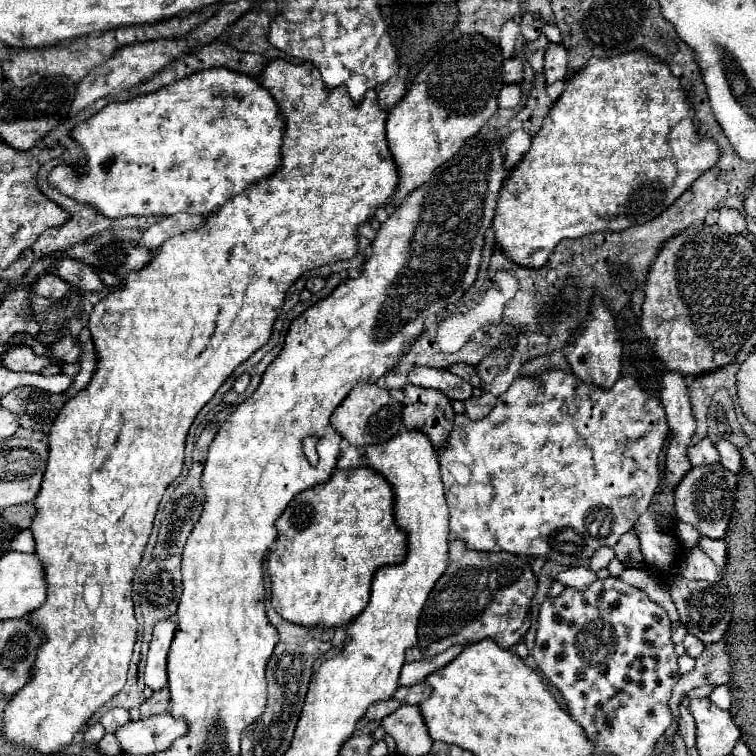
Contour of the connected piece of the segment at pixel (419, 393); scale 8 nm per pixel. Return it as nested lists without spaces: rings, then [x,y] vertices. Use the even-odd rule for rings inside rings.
[[[417,385],[405,387],[405,401],[403,401],[403,423],[407,429],[423,429],[435,451],[439,445],[447,441],[447,433],[451,433],[453,425],[453,407],[451,399],[443,397],[443,393],[435,389],[423,389]]]

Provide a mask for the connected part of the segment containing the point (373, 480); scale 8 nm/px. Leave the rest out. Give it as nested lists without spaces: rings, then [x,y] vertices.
[[[337,469],[327,483],[297,493],[277,519],[277,547],[269,553],[267,569],[275,611],[305,627],[339,627],[355,619],[369,603],[371,577],[379,567],[403,563],[407,557],[407,533],[397,529],[393,515],[394,494],[390,484],[375,469]]]

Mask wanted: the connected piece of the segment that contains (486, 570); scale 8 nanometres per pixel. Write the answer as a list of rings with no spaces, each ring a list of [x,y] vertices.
[[[449,541],[449,567],[435,583],[419,617],[417,639],[423,657],[435,657],[457,643],[495,639],[503,649],[519,643],[531,627],[529,607],[537,591],[531,565],[511,553],[471,551],[463,541]]]

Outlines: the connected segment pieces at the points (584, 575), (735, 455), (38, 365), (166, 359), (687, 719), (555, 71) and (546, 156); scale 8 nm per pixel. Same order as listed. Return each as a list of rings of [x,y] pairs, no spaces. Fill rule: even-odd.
[[[571,567],[571,569],[565,569],[563,573],[559,573],[557,579],[569,587],[587,589],[587,585],[591,585],[595,581],[595,571],[591,571],[589,567]]]
[[[721,439],[721,441],[717,441],[715,445],[717,445],[717,451],[719,451],[719,455],[721,455],[721,463],[723,463],[729,471],[735,471],[735,473],[739,475],[739,473],[743,471],[743,457],[741,457],[739,449],[737,449],[731,441],[727,441],[727,439]]]
[[[9,347],[7,353],[3,355],[3,363],[7,369],[13,371],[27,371],[27,373],[41,373],[43,367],[51,363],[63,363],[63,361],[53,361],[49,357],[37,357],[29,347]]]
[[[275,59],[267,65],[267,69],[261,73],[261,85],[273,95],[277,101],[285,121],[287,129],[283,135],[283,167],[279,173],[271,175],[269,179],[251,185],[243,193],[235,195],[227,205],[217,209],[207,217],[207,223],[191,233],[181,233],[165,241],[157,251],[153,261],[135,273],[129,273],[125,277],[125,287],[123,289],[113,289],[109,295],[105,295],[93,309],[89,317],[89,331],[93,335],[93,343],[97,349],[97,371],[89,383],[89,387],[71,401],[65,403],[61,409],[59,417],[55,419],[51,431],[49,431],[49,463],[47,463],[47,473],[41,483],[41,491],[35,497],[35,507],[37,507],[37,517],[33,519],[31,531],[37,543],[37,555],[45,565],[45,575],[47,575],[47,599],[45,603],[33,611],[27,619],[31,625],[39,627],[47,635],[47,643],[43,643],[37,651],[37,661],[33,667],[33,677],[31,681],[15,693],[5,709],[5,731],[7,739],[13,745],[19,747],[33,747],[43,755],[55,755],[57,751],[63,751],[63,747],[71,745],[79,729],[87,723],[87,719],[103,707],[111,697],[115,697],[127,679],[127,669],[129,661],[133,655],[133,645],[135,645],[135,635],[137,635],[137,621],[133,613],[133,599],[131,599],[131,581],[133,581],[133,571],[137,569],[143,549],[147,545],[147,539],[151,535],[153,519],[157,505],[165,493],[165,489],[181,475],[183,467],[183,449],[185,449],[185,435],[197,417],[197,413],[203,409],[203,405],[217,393],[217,389],[223,385],[223,381],[235,371],[237,365],[241,365],[245,359],[249,359],[257,349],[261,349],[269,337],[273,323],[283,309],[287,289],[307,271],[335,263],[335,261],[349,261],[357,255],[357,237],[359,237],[359,227],[363,223],[369,223],[377,209],[389,207],[391,199],[395,197],[395,189],[399,185],[399,173],[397,165],[391,157],[391,151],[387,149],[387,137],[385,137],[385,121],[387,121],[387,111],[379,109],[379,101],[375,97],[375,91],[369,89],[359,105],[355,105],[347,93],[347,87],[335,87],[329,89],[323,79],[319,69],[311,63],[303,65],[293,65],[287,63],[285,59]]]
[[[679,707],[679,711],[681,711],[681,721],[679,721],[679,733],[683,735],[683,739],[685,739],[685,745],[691,749],[691,747],[695,747],[695,721],[693,721],[693,717],[691,717],[691,713],[689,713],[689,709],[687,707]]]
[[[551,43],[545,53],[545,69],[543,69],[547,85],[553,85],[555,81],[563,81],[567,75],[567,51],[563,45]]]
[[[637,49],[635,53],[623,53],[619,57],[591,57],[591,61],[579,69],[573,77],[565,81],[565,89],[549,115],[543,119],[543,125],[537,135],[533,135],[531,149],[525,153],[523,161],[509,173],[509,177],[503,181],[499,201],[497,201],[497,211],[493,217],[493,229],[495,229],[495,243],[505,251],[505,255],[515,261],[517,265],[539,269],[543,263],[547,263],[549,255],[557,247],[559,241],[563,239],[577,239],[589,233],[599,233],[599,231],[621,231],[631,225],[643,225],[651,219],[655,219],[663,209],[671,207],[675,199],[679,199],[691,185],[697,181],[707,169],[715,167],[715,161],[719,159],[719,147],[715,141],[709,137],[701,135],[695,129],[695,119],[689,113],[687,105],[687,95],[681,87],[681,81],[673,77],[669,71],[669,65],[651,57],[649,53],[643,53],[643,49]]]

